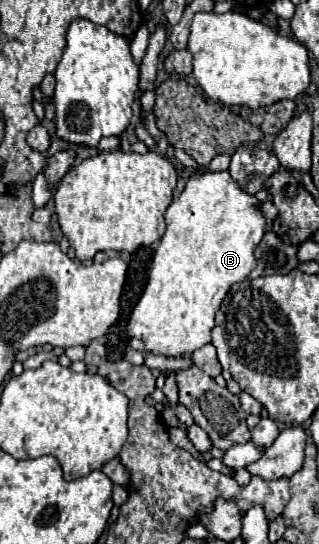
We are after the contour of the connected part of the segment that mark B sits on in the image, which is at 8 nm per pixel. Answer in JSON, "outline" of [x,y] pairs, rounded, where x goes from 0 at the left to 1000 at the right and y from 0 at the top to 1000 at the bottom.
{"outline":[[[636,309],[630,320],[605,320],[574,353],[536,371],[517,390],[524,423],[467,489],[461,529],[404,581],[404,618],[442,621],[467,647],[511,654],[592,651],[661,629],[655,614],[668,607],[668,588],[699,548],[737,518],[774,515],[781,500],[799,493],[799,456],[831,430],[837,408],[818,375],[824,371],[812,371],[793,357],[774,357],[755,338],[743,338],[718,324],[712,313],[661,316]]]}

